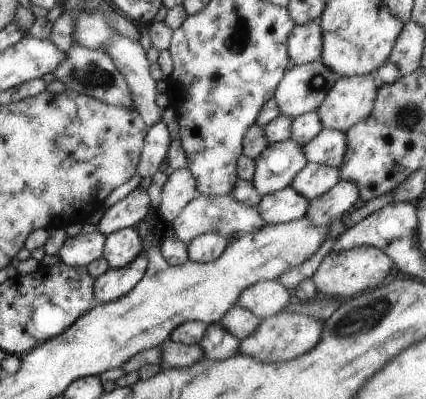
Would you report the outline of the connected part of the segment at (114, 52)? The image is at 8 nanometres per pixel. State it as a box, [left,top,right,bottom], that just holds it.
[102,33,163,127]

